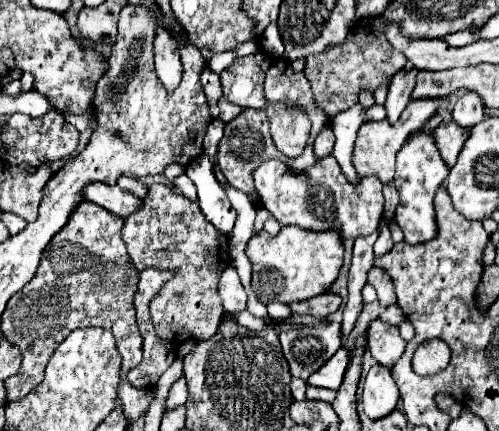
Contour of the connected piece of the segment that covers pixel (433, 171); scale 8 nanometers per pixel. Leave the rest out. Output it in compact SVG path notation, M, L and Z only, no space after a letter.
M416 132L400 148L398 160L396 160L396 176L394 176L394 186L400 194L400 204L396 208L394 220L398 222L398 226L404 232L404 242L422 244L436 236L436 216L434 216L432 200L434 200L438 186L448 176L448 170L450 168L442 160L432 134Z

